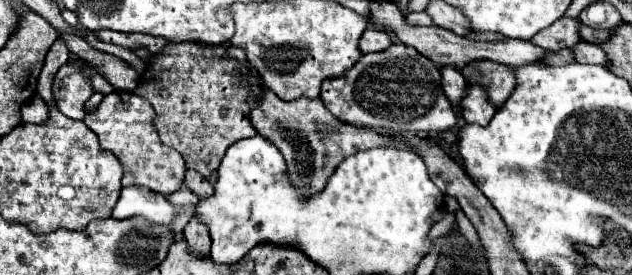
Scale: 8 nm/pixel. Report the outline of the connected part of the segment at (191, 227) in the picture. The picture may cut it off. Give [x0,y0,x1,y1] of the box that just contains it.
[184,221,210,259]

